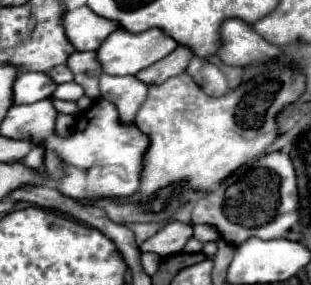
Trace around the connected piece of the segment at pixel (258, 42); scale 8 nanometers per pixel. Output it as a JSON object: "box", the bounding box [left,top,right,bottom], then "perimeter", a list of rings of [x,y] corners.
{"box":[217,18,281,66],"perimeter":[[[227,18],[221,24],[221,44],[217,56],[229,66],[249,66],[279,56],[281,50],[259,36],[251,24],[239,18]]]}

